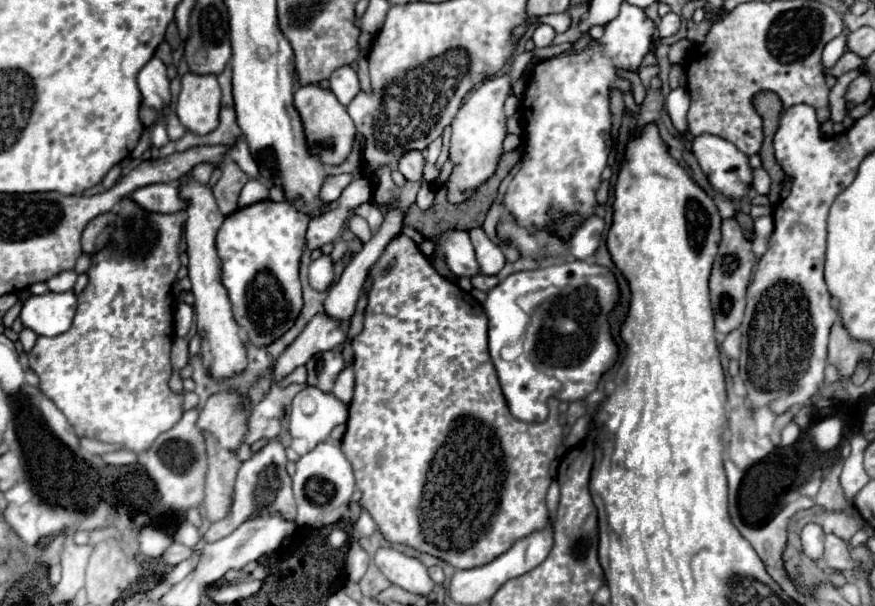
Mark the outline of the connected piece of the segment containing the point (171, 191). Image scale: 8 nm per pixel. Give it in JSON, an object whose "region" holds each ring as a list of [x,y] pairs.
{"region":[[[172,183],[146,185],[130,193],[130,199],[136,205],[142,205],[142,209],[154,213],[174,213],[186,207],[186,203],[178,197],[178,185],[174,187]]]}

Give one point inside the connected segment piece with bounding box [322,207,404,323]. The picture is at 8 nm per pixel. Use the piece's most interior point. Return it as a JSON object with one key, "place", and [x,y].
{"place":[340,305]}

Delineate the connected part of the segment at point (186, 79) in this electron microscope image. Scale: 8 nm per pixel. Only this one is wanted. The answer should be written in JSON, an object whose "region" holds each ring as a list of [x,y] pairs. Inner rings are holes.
{"region":[[[184,73],[182,91],[176,105],[182,125],[196,135],[206,135],[218,127],[218,111],[220,87],[216,75]]]}

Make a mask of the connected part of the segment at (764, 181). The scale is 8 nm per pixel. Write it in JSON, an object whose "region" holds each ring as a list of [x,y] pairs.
{"region":[[[754,173],[754,181],[752,181],[752,189],[756,191],[756,193],[760,193],[760,195],[766,195],[768,193],[768,189],[770,189],[770,177],[764,173]]]}

